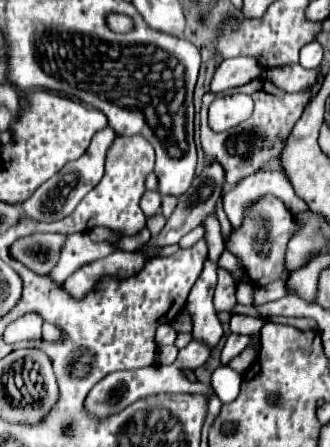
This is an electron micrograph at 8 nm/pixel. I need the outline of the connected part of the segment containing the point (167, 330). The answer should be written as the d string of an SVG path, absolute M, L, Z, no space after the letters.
M162 324L156 332L156 342L160 346L166 346L166 344L174 344L174 340L176 340L176 330L170 324Z

